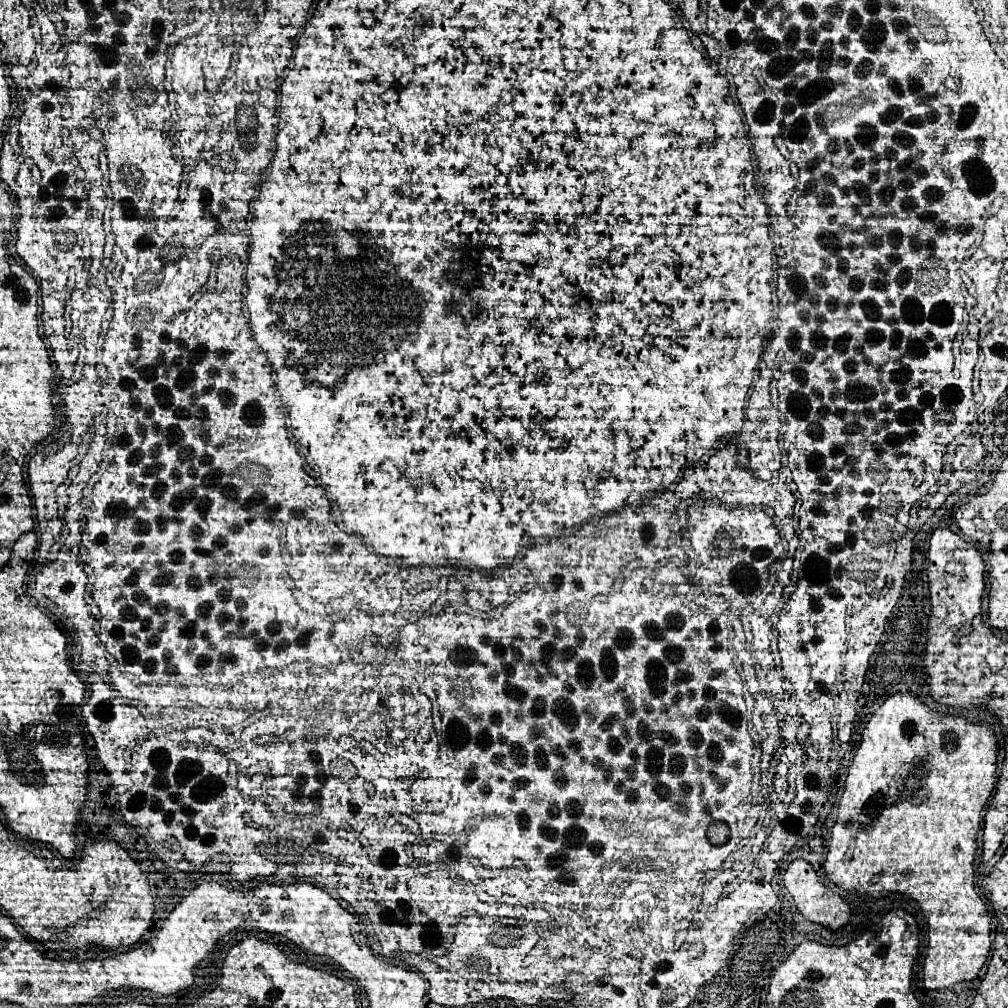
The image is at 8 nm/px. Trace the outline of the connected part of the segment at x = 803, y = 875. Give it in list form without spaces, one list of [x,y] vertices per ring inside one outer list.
[[[793,860],[785,872],[785,888],[789,890],[789,894],[793,896],[795,904],[797,904],[797,910],[803,914],[805,920],[813,922],[813,924],[819,924],[819,926],[825,926],[829,930],[841,930],[847,920],[849,920],[849,914],[851,914],[851,908],[849,908],[849,902],[837,894],[833,894],[827,886],[821,884],[819,880],[819,874],[813,870],[813,866],[805,860]]]

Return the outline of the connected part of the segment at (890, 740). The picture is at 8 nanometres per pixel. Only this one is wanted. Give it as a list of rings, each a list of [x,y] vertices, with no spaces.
[[[909,692],[895,694],[879,706],[879,710],[869,718],[869,722],[865,726],[861,744],[857,748],[857,758],[853,762],[855,766],[851,768],[851,774],[845,782],[847,788],[843,788],[843,796],[841,796],[839,810],[837,810],[837,822],[831,828],[831,844],[829,844],[829,852],[827,852],[823,868],[825,868],[827,878],[833,884],[837,884],[839,888],[849,890],[849,892],[863,894],[871,900],[879,900],[891,892],[901,892],[919,904],[923,916],[927,918],[927,926],[929,926],[929,950],[927,950],[925,968],[923,968],[923,984],[929,990],[943,990],[943,988],[953,986],[955,982],[973,980],[979,974],[979,970],[983,968],[983,964],[989,956],[989,950],[991,950],[991,938],[989,938],[991,920],[987,914],[987,904],[975,892],[973,862],[975,862],[975,852],[977,852],[977,832],[981,826],[981,810],[985,808],[985,804],[993,792],[993,786],[995,786],[997,752],[999,752],[997,740],[995,740],[993,728],[989,724],[973,724],[961,716],[941,716],[941,714],[931,712],[917,696],[913,696]]]

